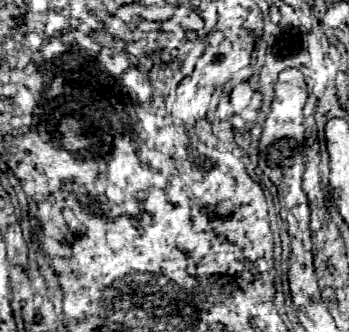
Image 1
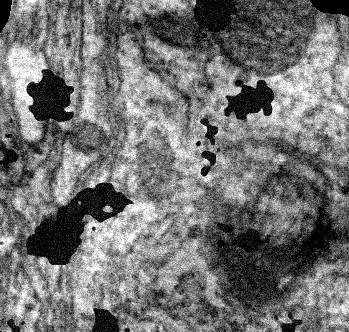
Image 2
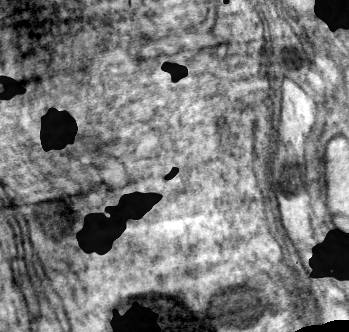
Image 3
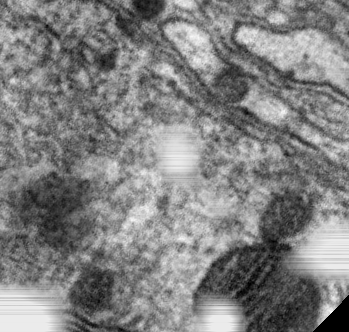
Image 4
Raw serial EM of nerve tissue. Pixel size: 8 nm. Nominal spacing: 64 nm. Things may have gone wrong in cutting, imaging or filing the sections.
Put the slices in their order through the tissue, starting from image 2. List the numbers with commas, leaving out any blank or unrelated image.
2, 1, 4, 3

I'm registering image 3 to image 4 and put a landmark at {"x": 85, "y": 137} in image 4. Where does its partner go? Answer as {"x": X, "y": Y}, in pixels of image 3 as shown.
{"x": 152, "y": 104}

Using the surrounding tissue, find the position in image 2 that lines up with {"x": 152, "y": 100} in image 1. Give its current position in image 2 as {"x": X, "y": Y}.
{"x": 191, "y": 231}

